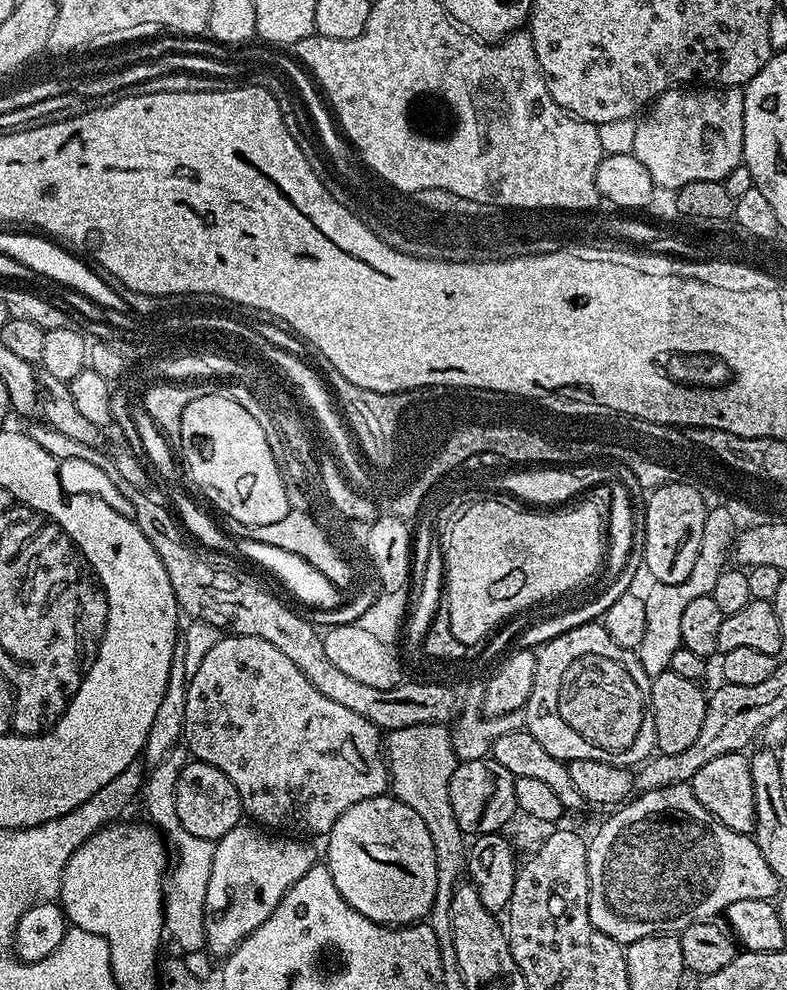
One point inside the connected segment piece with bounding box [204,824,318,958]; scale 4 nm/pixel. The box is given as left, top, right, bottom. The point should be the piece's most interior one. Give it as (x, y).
(252, 870)

